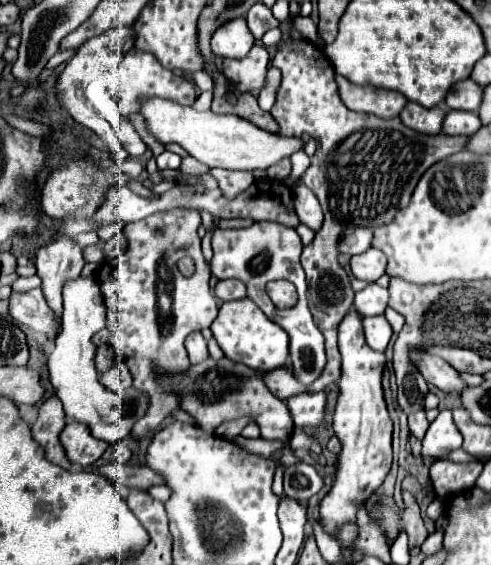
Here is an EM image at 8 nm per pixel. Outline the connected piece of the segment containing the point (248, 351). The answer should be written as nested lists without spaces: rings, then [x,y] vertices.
[[[238,299],[238,301],[228,301],[220,307],[218,317],[210,325],[214,339],[218,341],[220,349],[224,355],[236,363],[244,363],[252,369],[260,371],[270,371],[286,365],[288,359],[288,333],[280,329],[274,321],[270,321],[262,311],[248,299]]]

